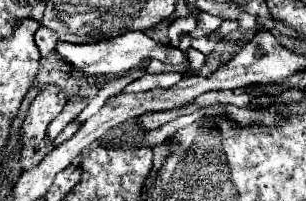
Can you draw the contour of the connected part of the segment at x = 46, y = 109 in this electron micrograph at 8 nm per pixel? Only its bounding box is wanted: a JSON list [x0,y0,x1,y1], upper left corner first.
[22,85,66,167]

